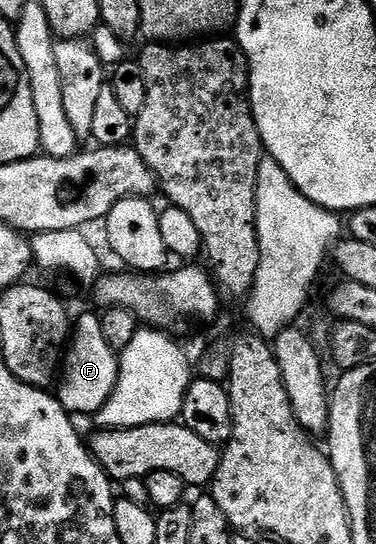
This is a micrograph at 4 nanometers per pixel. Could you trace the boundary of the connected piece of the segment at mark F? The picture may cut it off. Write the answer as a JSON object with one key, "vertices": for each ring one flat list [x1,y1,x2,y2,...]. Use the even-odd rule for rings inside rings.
{"vertices":[[94,311,93,313,84,312,78,318,76,316,66,351,62,356,58,383,54,388,54,395,60,405,69,414,75,414,77,417,78,415,91,417,100,412,102,406,106,406,110,394,114,394,114,386,118,382,119,373,118,354,108,345,106,337,102,335,102,322,99,315]]}

